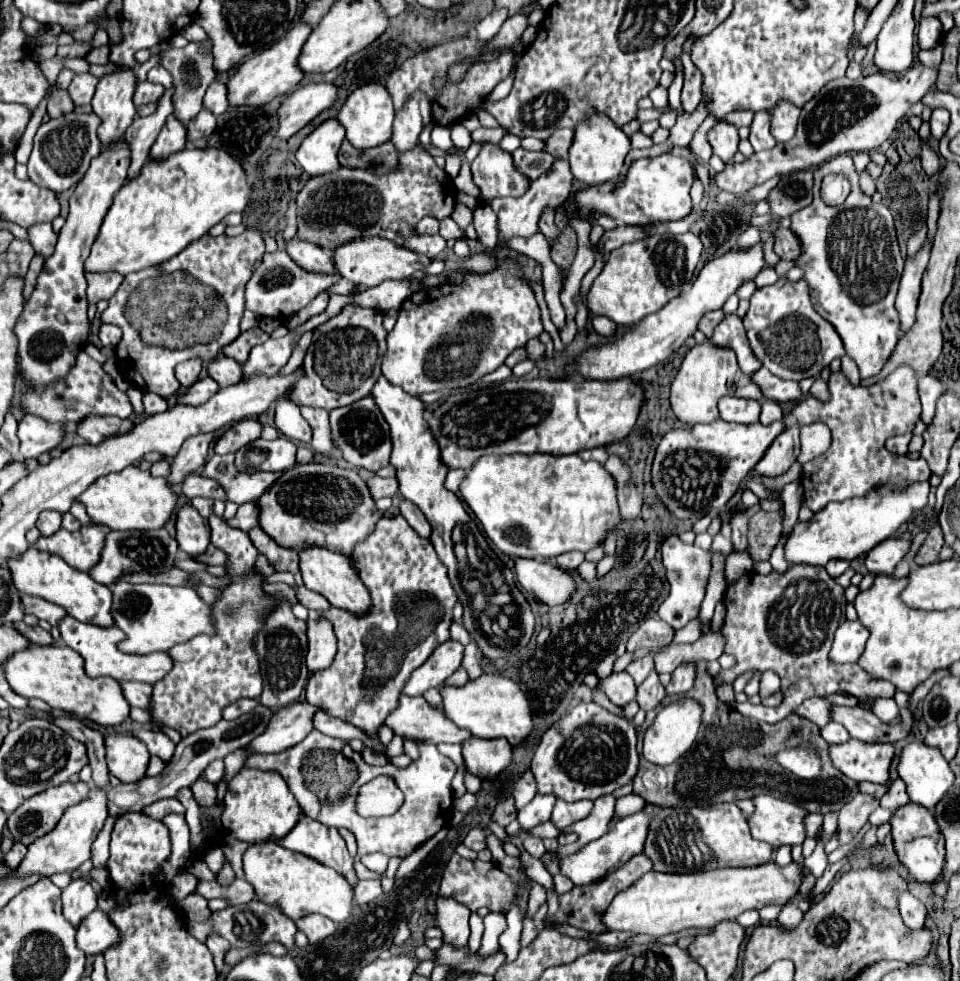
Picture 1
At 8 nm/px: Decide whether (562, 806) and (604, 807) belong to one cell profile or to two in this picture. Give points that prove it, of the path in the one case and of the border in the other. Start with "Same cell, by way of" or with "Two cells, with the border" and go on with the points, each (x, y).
Two cells, with the border (563, 831), (574, 825), (577, 821), (585, 819), (593, 810), (594, 802)

